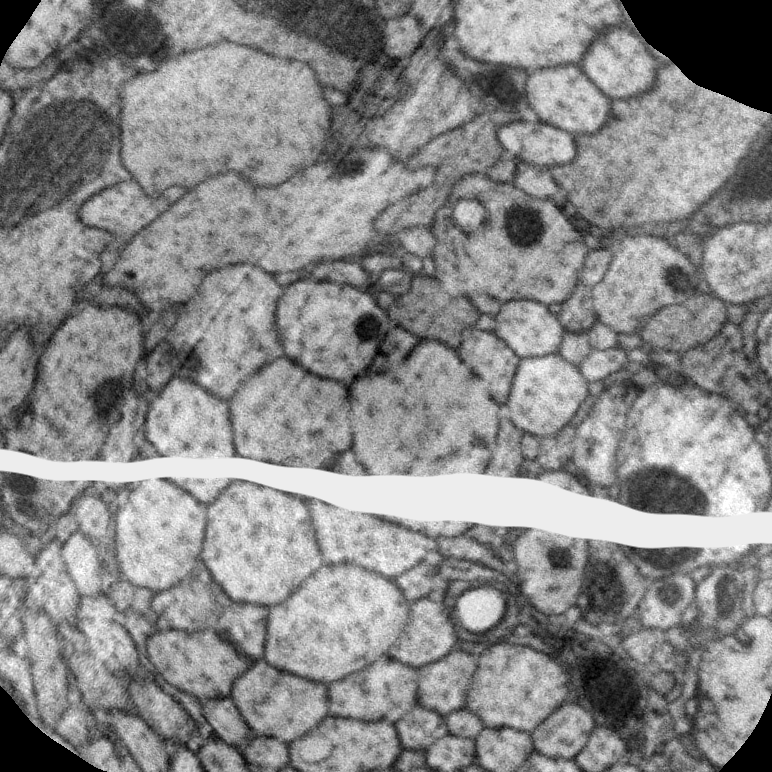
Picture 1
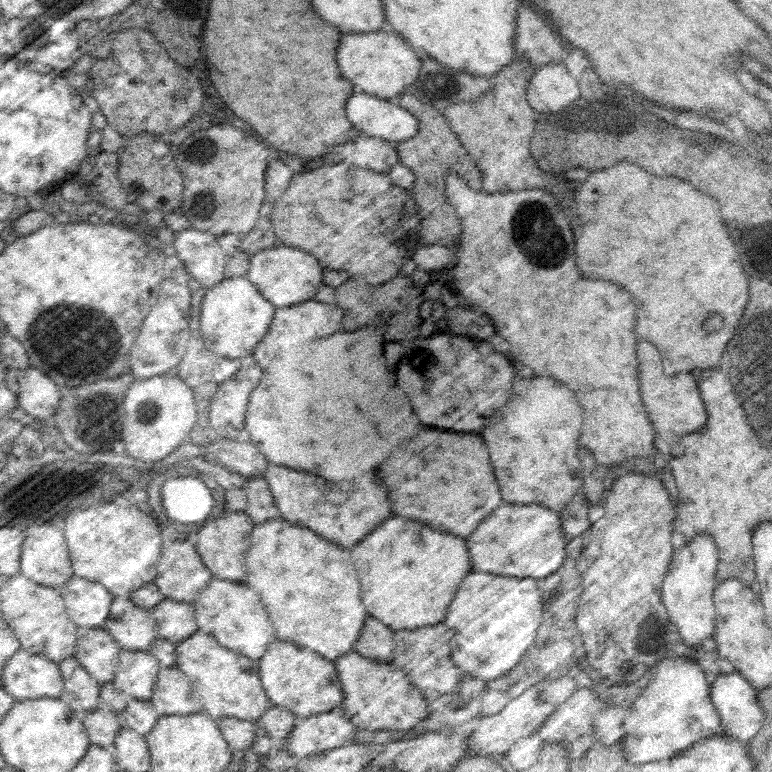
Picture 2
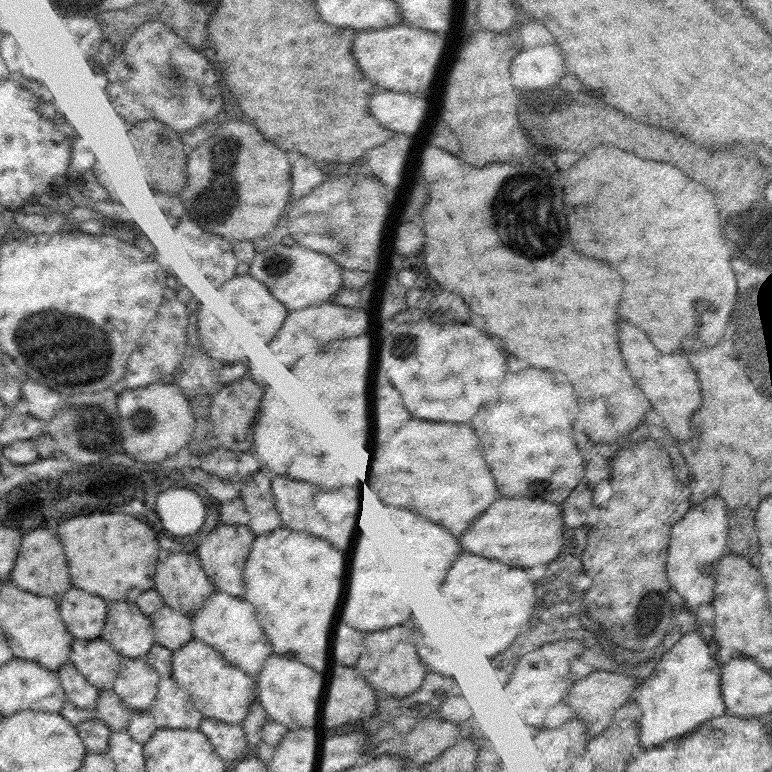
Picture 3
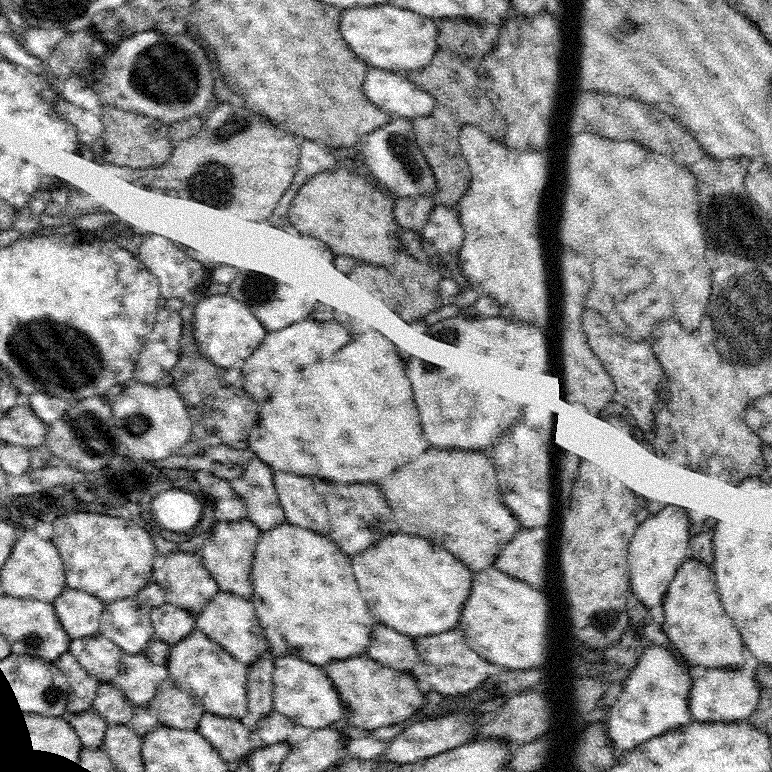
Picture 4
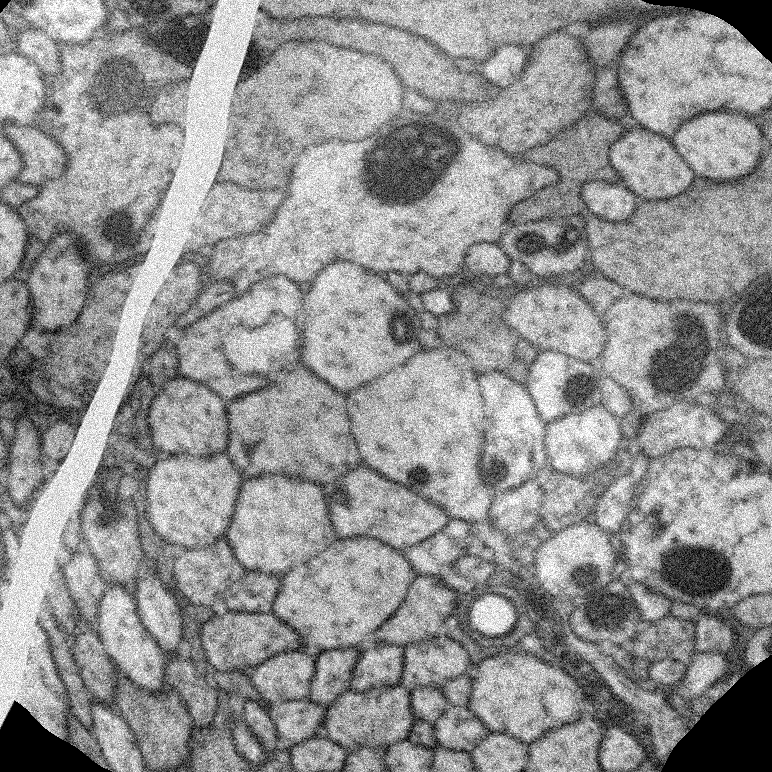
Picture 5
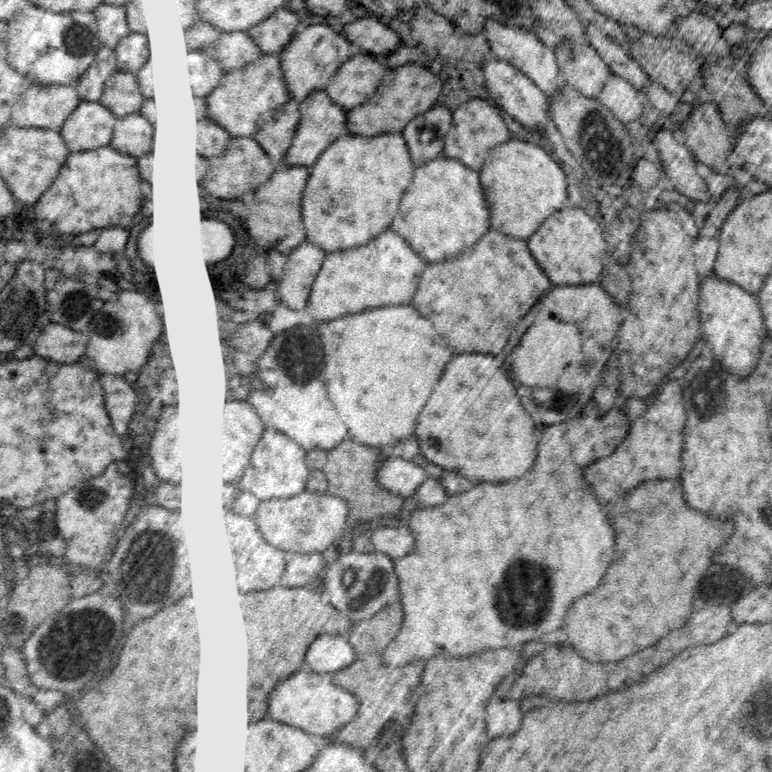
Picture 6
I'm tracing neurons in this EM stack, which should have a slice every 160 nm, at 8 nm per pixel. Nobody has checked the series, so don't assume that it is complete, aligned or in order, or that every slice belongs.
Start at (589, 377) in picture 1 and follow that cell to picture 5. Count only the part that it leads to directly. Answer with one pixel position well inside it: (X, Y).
(686, 424)

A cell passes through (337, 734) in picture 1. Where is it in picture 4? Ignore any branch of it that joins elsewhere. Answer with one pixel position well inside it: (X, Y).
(217, 684)

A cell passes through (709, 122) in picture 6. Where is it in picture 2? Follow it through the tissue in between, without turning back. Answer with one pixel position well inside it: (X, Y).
(572, 725)

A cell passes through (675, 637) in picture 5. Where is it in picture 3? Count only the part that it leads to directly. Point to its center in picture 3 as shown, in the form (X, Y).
(23, 426)

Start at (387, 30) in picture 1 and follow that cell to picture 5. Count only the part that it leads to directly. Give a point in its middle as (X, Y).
(505, 65)

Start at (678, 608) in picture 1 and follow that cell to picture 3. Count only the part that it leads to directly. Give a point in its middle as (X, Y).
(43, 403)

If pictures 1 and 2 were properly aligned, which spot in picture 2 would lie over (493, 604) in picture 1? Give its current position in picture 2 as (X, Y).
(184, 486)

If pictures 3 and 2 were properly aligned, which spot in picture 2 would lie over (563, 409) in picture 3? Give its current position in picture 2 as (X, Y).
(567, 417)

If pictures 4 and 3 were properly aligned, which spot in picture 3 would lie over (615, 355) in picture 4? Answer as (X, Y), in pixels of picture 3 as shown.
(638, 356)

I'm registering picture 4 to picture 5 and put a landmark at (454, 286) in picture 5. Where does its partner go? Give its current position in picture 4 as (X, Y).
(437, 269)

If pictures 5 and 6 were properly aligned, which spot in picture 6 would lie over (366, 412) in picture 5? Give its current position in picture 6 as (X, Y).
(426, 349)

